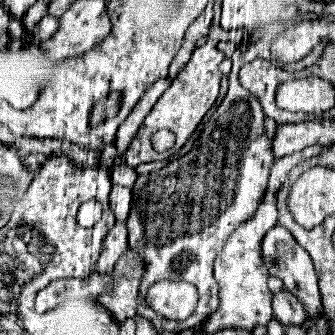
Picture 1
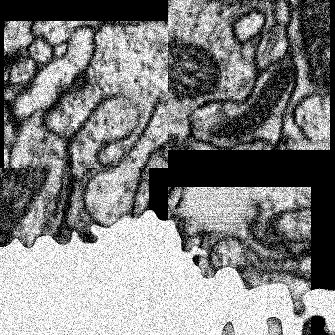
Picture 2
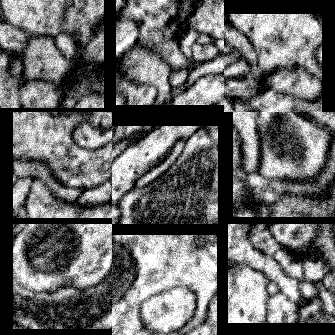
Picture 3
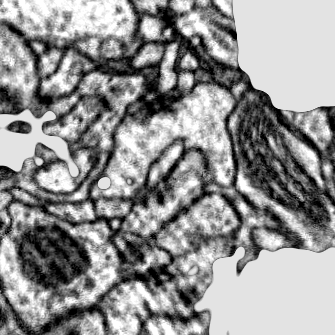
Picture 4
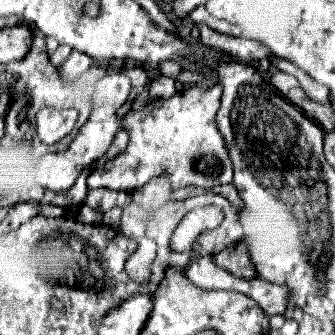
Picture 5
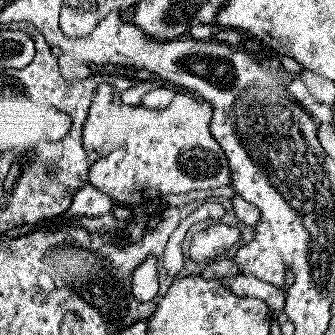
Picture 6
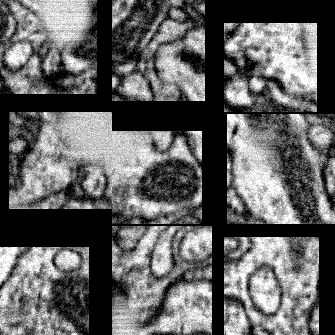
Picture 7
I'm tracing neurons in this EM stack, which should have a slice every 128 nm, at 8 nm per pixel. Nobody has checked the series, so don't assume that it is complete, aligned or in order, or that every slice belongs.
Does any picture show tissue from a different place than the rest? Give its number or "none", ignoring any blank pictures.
none

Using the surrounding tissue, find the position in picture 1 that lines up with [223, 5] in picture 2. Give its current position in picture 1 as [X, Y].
[69, 190]

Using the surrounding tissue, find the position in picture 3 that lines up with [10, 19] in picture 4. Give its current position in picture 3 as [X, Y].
[11, 20]

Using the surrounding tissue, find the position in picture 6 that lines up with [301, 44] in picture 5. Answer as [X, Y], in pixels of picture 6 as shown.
[311, 36]

